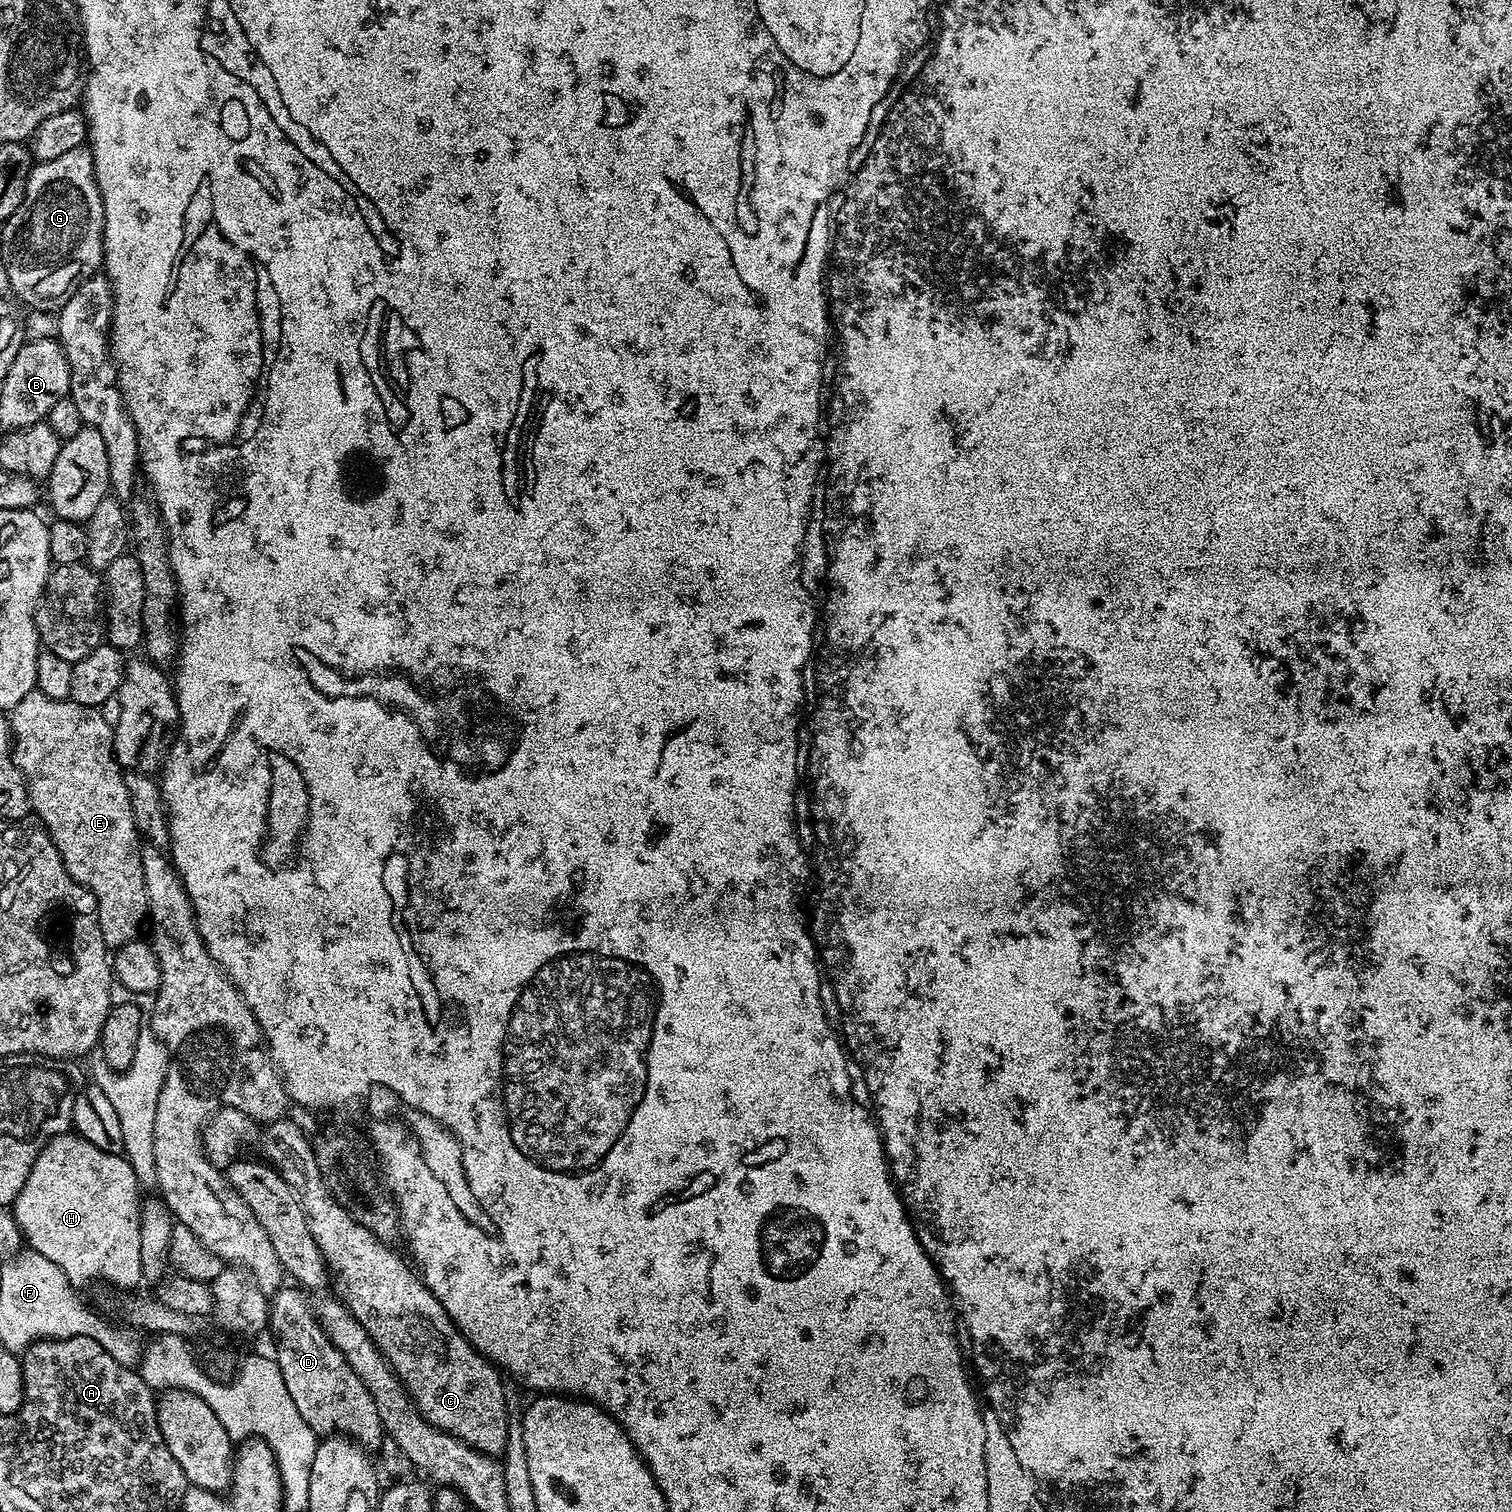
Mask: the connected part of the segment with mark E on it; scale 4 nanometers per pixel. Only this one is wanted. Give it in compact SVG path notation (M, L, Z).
M33 690L10 710L12 758L28 785L28 802L35 819L50 834L66 870L94 894L100 911L100 929L109 949L121 948L141 935L140 923L148 914L148 899L142 878L142 839L136 830L124 772L112 749L113 725L100 708L87 708L72 699L55 700Z

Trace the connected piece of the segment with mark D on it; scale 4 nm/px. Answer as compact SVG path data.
M282 1286L271 1297L268 1310L268 1328L276 1343L274 1359L282 1370L286 1390L294 1398L294 1407L317 1437L342 1435L362 1445L366 1450L379 1449L386 1438L382 1418L378 1418L378 1406L370 1398L370 1390L362 1386L362 1378L350 1370L350 1362L342 1358L338 1346L316 1321L313 1305L308 1305L305 1293L299 1287Z

